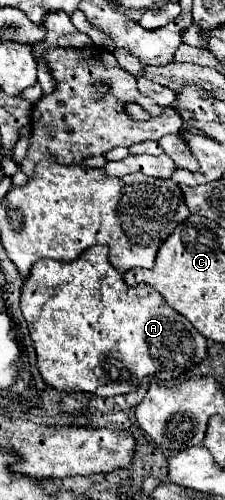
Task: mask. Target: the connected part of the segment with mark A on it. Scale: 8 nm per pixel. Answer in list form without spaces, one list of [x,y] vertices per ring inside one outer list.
[[[93,246],[89,250],[85,250],[77,260],[73,262],[55,262],[55,260],[39,260],[33,264],[29,278],[23,282],[21,286],[21,312],[27,320],[29,326],[29,334],[37,352],[37,366],[39,372],[45,380],[45,384],[49,388],[55,388],[59,392],[89,392],[101,398],[109,398],[109,396],[119,396],[119,394],[129,394],[137,390],[137,384],[145,378],[145,376],[155,376],[163,382],[171,382],[171,380],[179,380],[181,376],[189,376],[205,358],[207,358],[207,338],[203,334],[199,334],[189,320],[185,320],[181,314],[177,314],[167,302],[165,298],[153,290],[151,286],[139,284],[139,286],[127,286],[123,276],[109,264],[107,260],[107,246]]]

